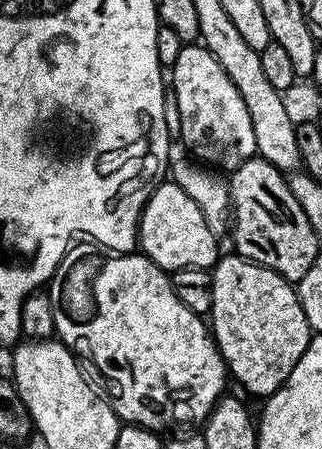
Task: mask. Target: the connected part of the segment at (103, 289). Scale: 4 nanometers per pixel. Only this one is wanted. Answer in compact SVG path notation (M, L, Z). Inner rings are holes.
M133 252L109 256L104 264L100 264L100 274L96 278L96 302L92 302L92 308L96 308L96 318L92 320L92 324L72 326L66 322L66 318L62 320L62 312L68 312L62 310L62 302L70 302L70 284L64 286L62 282L85 281L86 274L88 268L84 262L66 258L56 269L47 287L46 292L50 296L54 312L55 337L75 354L85 378L103 394L121 423L165 432L164 430L174 429L176 422L180 426L188 426L184 428L195 427L192 426L195 422L207 422L225 393L224 381L229 381L230 378L224 357L220 355L216 340L210 333L209 323L201 315L190 312L190 308L186 308L186 304L182 304L182 300L174 296L172 279L161 266L145 258L143 253Z

